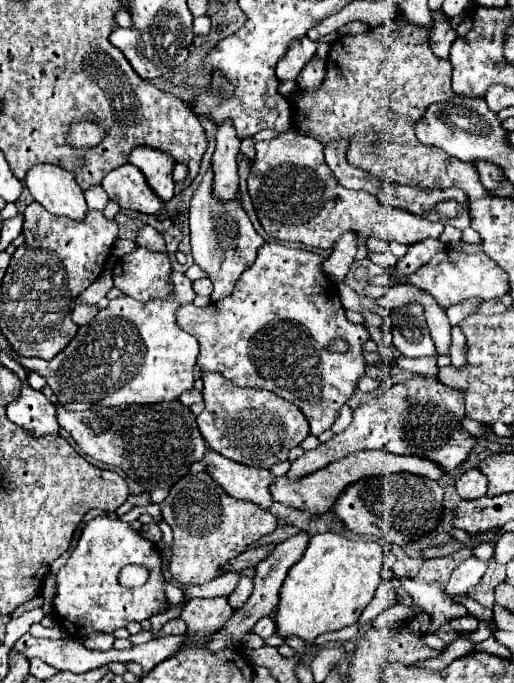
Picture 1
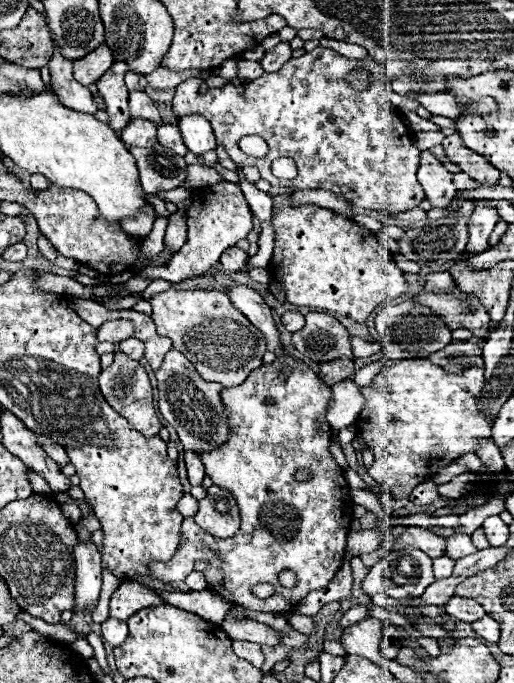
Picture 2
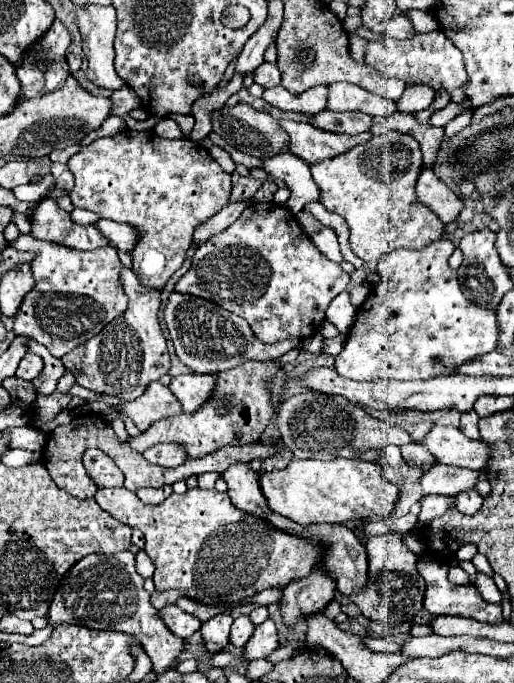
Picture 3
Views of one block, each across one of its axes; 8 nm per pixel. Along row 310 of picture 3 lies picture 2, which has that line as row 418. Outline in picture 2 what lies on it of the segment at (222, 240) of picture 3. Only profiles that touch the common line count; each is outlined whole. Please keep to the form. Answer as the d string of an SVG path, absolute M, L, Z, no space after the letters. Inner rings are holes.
M276 358L272 364L260 366L250 372L250 376L244 380L244 384L234 388L224 388L222 398L228 406L228 426L232 430L230 440L220 446L214 452L202 454L202 462L206 466L206 474L212 478L212 482L228 492L234 494L242 524L240 532L236 536L230 536L228 540L216 540L214 536L206 533L194 522L193 518L185 518L182 522L182 544L176 552L176 556L168 562L156 562L150 566L152 578L164 580L164 582L178 582L184 580L190 572L194 572L194 566L198 560L206 562L206 570L202 572L206 576L206 582L212 592L220 594L228 604L238 604L250 610L266 612L266 614L288 614L294 612L296 604L302 602L302 598L312 590L326 588L338 568L344 562L344 548L346 548L346 536L352 522L352 498L346 486L346 478L342 468L334 462L334 458L328 452L330 444L330 424L326 422L326 406L332 392L330 388L324 388L316 376L306 364L296 362L292 358ZM290 366L292 372L288 378L282 378L282 368ZM272 398L274 404L266 404L264 400ZM298 468L308 468L312 478L306 482L296 482L294 472ZM282 570L292 570L298 576L298 582L294 588L284 588L278 580L278 574ZM268 582L274 586L274 594L266 600L254 596L250 590L252 586Z

